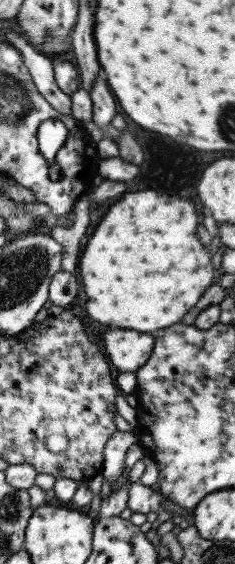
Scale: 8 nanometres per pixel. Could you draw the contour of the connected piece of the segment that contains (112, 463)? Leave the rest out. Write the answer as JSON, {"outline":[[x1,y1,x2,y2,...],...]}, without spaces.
{"outline":[[117,430,105,442,100,473,108,480,112,489,121,483,122,480,118,478,124,472,124,454,128,447,136,442,137,440,131,433]]}

